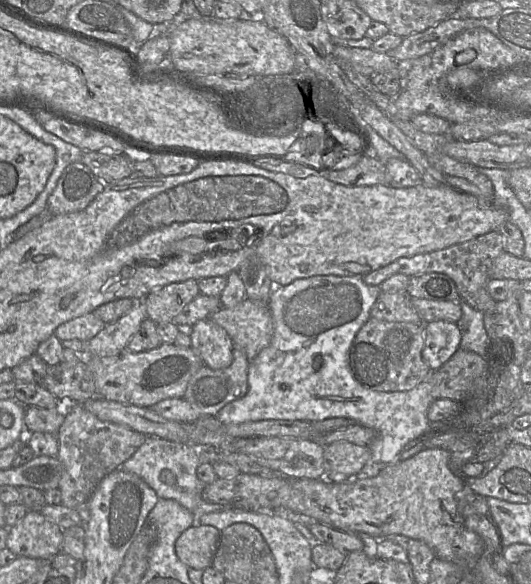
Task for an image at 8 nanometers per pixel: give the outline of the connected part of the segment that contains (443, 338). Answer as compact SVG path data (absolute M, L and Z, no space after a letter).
M442 320L425 323L422 357L431 371L451 358L461 340L462 334L456 323Z

